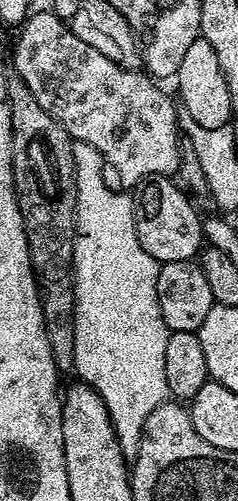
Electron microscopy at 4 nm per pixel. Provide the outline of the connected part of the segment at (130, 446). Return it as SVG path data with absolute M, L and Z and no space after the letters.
M73 142L73 161L75 162L75 180L77 181L77 209L75 210L75 262L73 264L75 269L75 328L73 329L73 357L75 358L74 374L78 376L82 382L88 383L97 394L101 397L101 401L105 401L105 409L111 418L111 424L115 430L115 436L119 442L119 448L123 450L124 459L134 460L136 453L139 451L139 442L141 441L141 433L145 429L145 421L149 421L149 413L153 413L153 409L157 409L163 403L168 402L169 392L167 389L167 382L165 381L165 345L169 345L169 337L171 332L167 330L165 321L161 317L161 305L157 305L157 273L161 264L153 257L149 257L149 253L145 253L145 249L141 249L141 241L137 241L137 229L135 228L135 205L132 196L126 190L116 189L107 184L107 179L103 176L105 172L105 164L101 153L97 153L97 149L93 149L93 145L85 145L84 143Z

